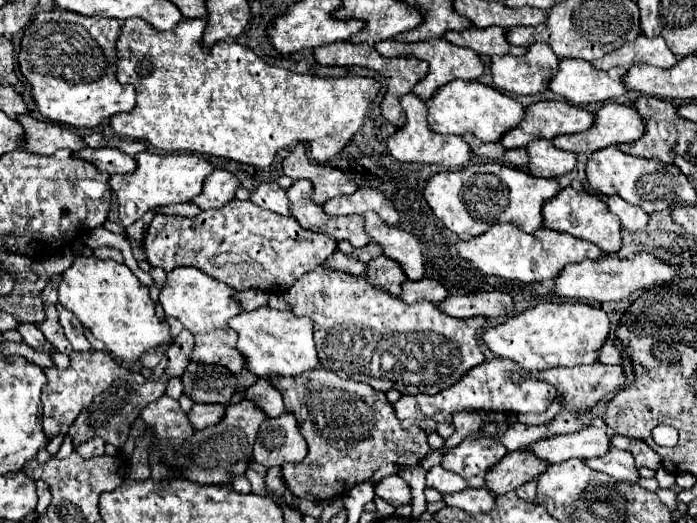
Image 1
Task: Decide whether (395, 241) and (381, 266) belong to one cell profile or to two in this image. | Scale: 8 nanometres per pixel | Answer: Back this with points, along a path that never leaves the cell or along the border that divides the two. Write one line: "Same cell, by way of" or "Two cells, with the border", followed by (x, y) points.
Two cells, with the border (383, 254), (386, 257), (392, 257), (392, 259), (399, 261), (400, 265), (403, 265), (404, 271), (408, 276), (408, 280)

